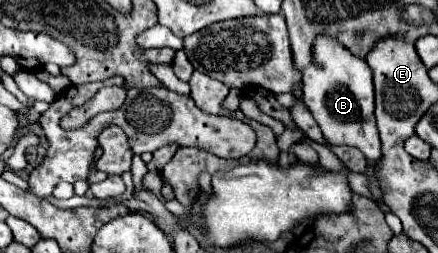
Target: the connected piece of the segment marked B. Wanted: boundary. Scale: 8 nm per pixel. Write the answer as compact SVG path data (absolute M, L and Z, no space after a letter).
M317 36L313 40L313 64L303 72L303 102L319 124L323 138L331 144L347 144L359 148L373 164L381 156L379 132L375 124L373 74L363 58L353 56L333 36Z

